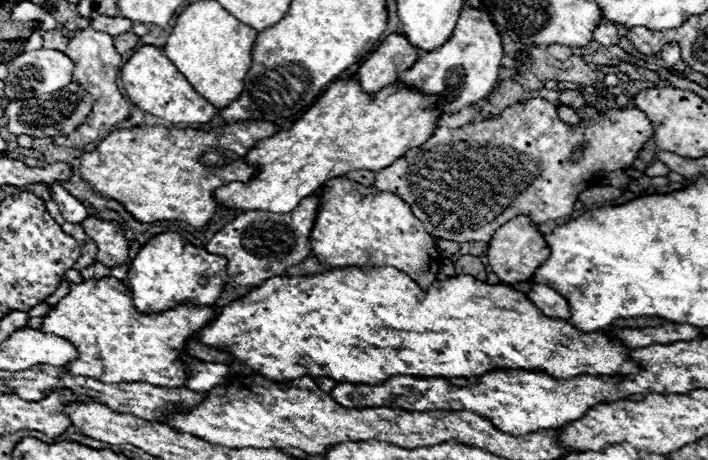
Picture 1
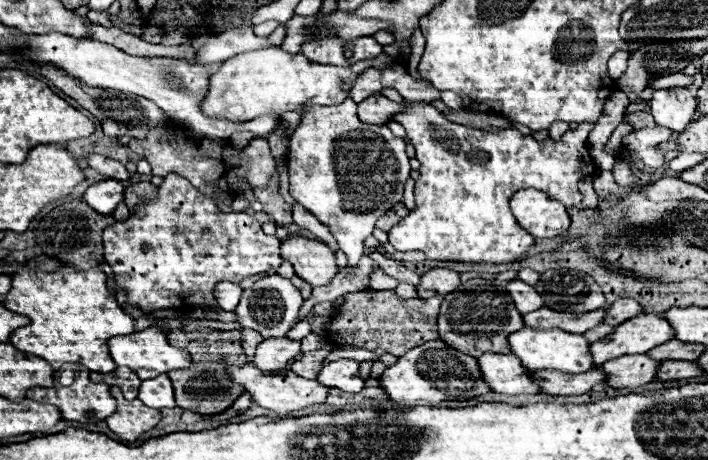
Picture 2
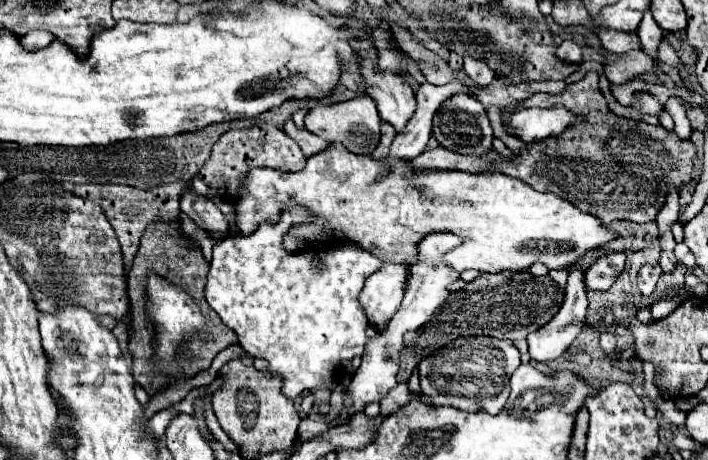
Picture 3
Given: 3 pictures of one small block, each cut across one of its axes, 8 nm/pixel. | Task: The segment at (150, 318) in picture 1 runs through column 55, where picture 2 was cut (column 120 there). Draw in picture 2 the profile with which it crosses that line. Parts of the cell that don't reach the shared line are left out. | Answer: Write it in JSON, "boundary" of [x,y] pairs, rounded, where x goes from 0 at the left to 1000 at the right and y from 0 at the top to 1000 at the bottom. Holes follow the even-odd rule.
{"boundary":[[[88,578],[79,591],[23,591],[6,665],[42,691],[42,704],[14,726],[14,748],[31,765],[71,787],[82,804],[93,787],[113,787],[130,809],[153,813],[164,804],[153,770],[153,735],[189,722],[189,691],[164,657],[161,635],[150,622],[150,596],[141,583],[107,587]]]}

